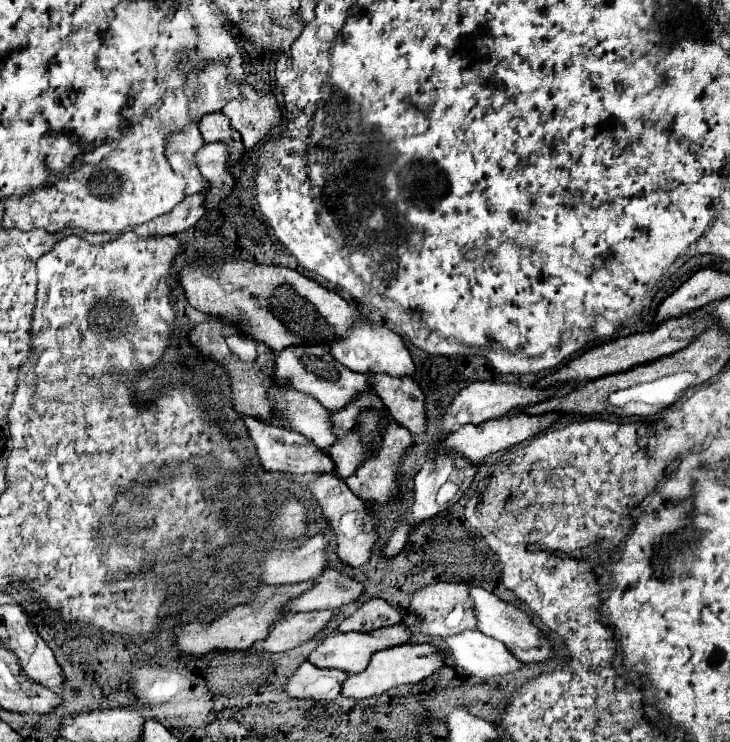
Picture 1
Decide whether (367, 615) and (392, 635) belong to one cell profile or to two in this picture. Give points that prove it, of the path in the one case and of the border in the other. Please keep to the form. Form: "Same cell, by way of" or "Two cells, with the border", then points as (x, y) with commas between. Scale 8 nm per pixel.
Two cells, with the border (339, 631), (370, 632), (379, 628), (384, 628), (387, 626), (392, 626), (400, 623)

